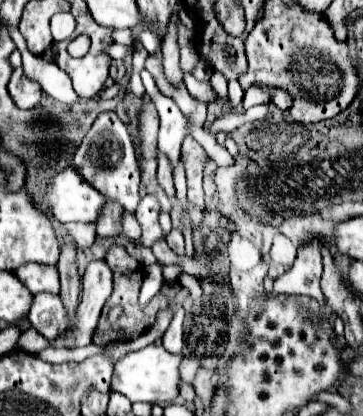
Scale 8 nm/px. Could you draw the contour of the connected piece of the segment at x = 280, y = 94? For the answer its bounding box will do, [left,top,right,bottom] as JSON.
[259,85,292,110]

